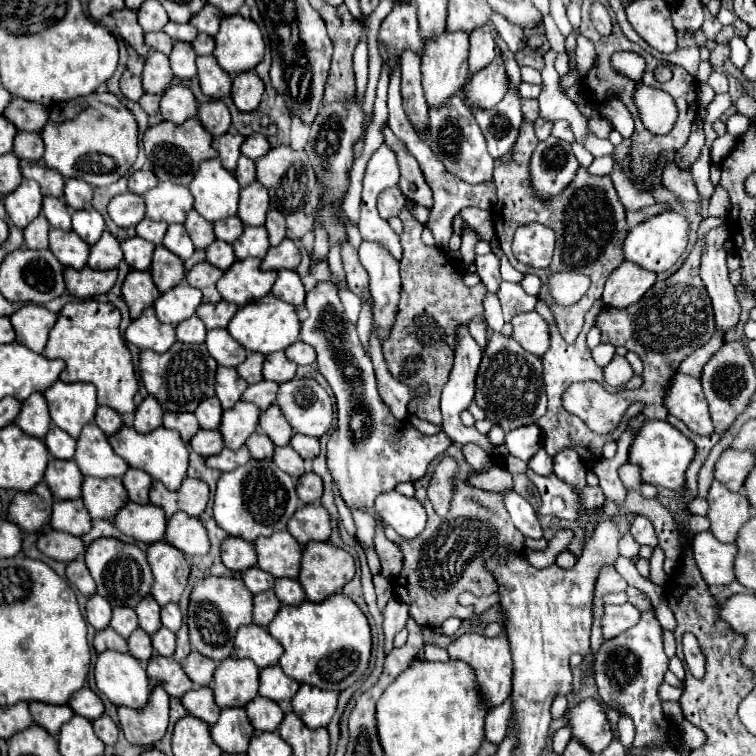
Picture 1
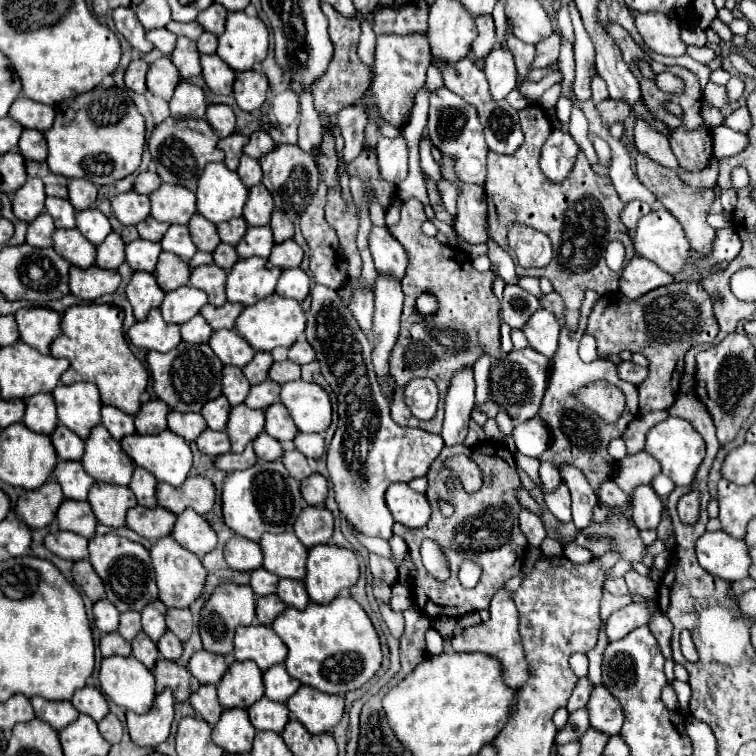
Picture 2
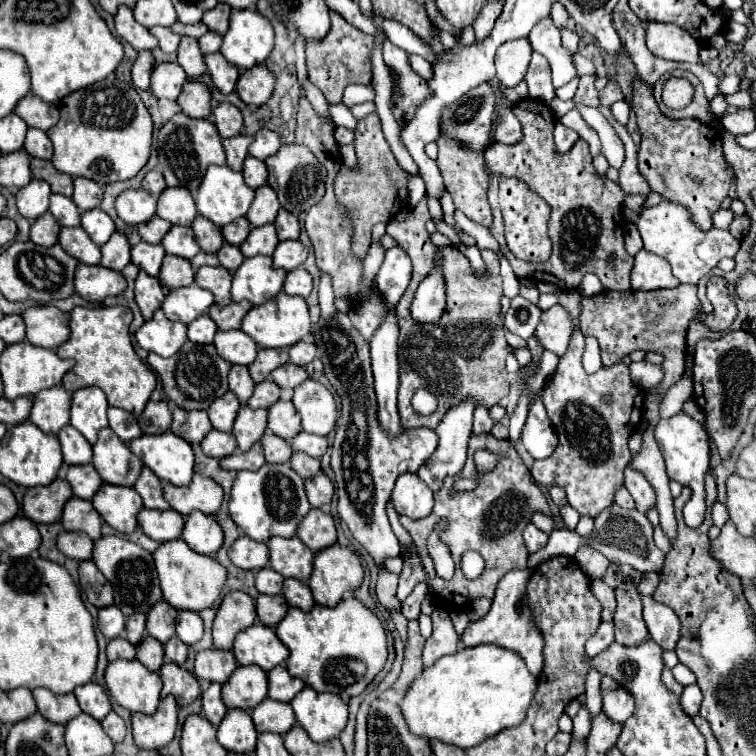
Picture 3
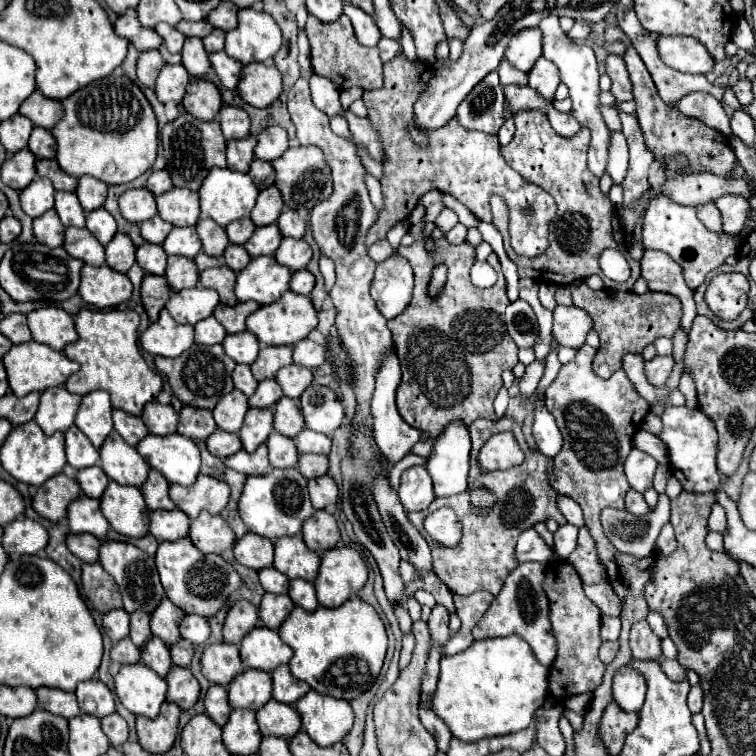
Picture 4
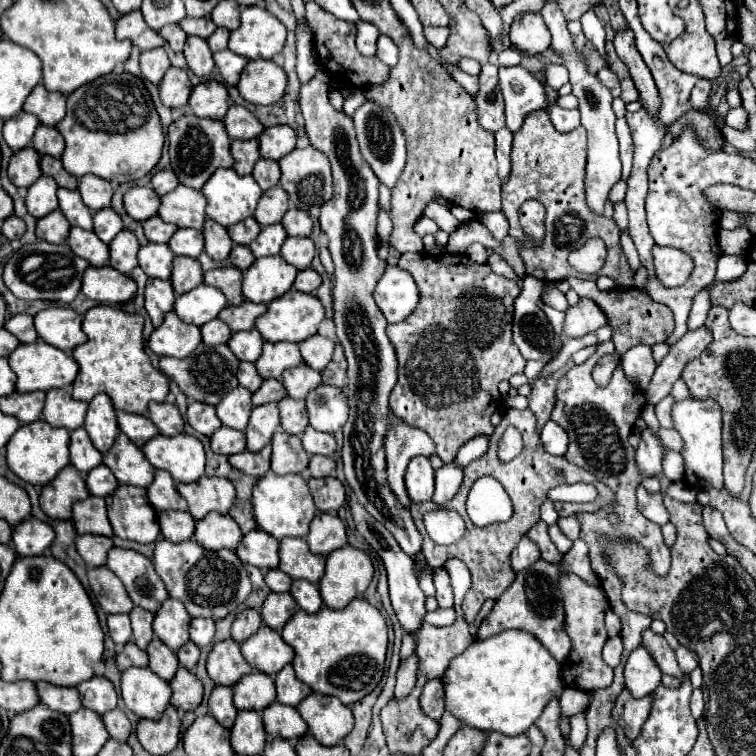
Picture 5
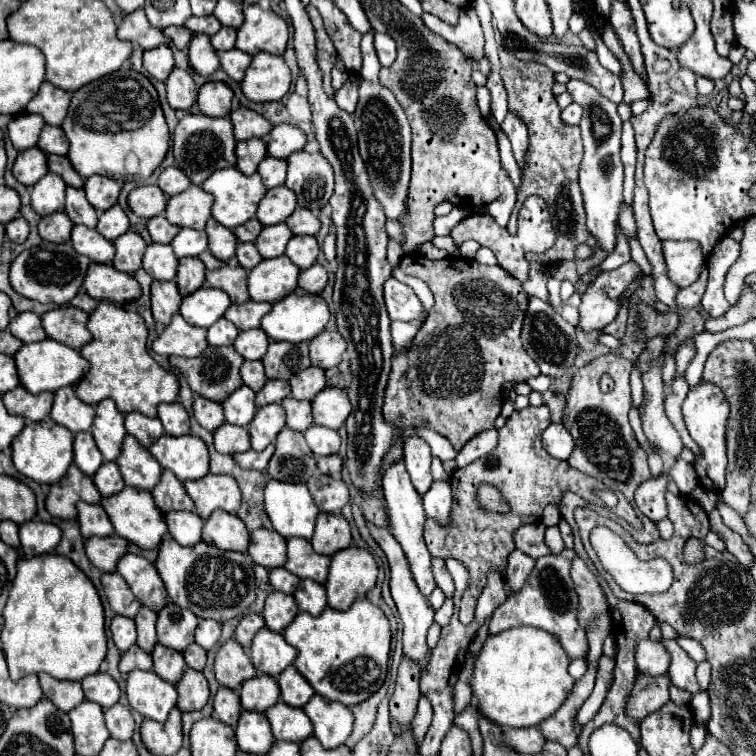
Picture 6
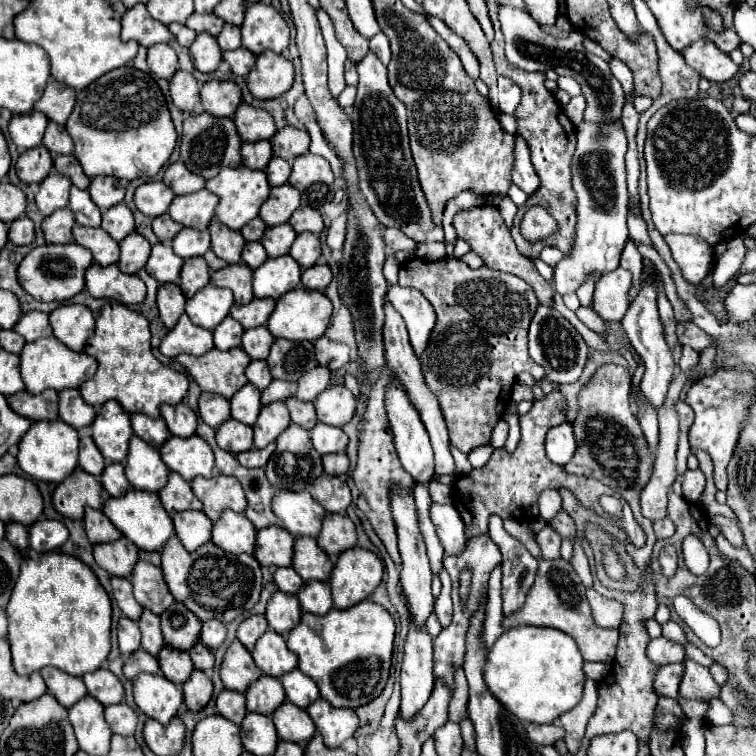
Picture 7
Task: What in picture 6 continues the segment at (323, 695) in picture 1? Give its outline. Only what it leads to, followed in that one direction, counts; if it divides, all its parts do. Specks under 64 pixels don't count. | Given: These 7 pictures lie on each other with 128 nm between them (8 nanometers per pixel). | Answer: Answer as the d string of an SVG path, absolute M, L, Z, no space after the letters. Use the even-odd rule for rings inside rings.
M314 694L302 710L310 718L314 726L314 736L320 740L324 748L342 746L352 732L352 710L340 702L324 700L324 696Z

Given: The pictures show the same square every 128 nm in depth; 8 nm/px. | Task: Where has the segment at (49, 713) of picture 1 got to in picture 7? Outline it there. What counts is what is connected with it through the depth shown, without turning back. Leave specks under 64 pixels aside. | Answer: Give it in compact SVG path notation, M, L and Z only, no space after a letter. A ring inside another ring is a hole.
M42 668L40 674L46 682L48 692L52 692L52 696L56 696L56 700L64 708L70 708L72 704L76 704L76 700L86 696L84 682L78 676L68 676L56 668Z

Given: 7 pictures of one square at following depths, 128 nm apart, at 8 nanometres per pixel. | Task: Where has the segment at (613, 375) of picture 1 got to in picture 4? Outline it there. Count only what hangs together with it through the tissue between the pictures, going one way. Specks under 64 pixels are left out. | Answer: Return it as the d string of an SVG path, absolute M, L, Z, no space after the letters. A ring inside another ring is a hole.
M656 356L652 358L650 362L644 364L644 372L646 372L646 378L652 386L664 386L670 372L672 372L672 366L674 366L674 358L672 356Z

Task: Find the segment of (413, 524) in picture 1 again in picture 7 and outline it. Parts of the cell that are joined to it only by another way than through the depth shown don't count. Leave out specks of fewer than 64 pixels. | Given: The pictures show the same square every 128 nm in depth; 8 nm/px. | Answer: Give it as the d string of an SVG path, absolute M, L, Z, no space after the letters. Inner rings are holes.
M392 380L392 384L386 390L386 412L388 412L390 428L394 432L396 452L400 456L400 462L402 462L404 470L414 478L416 484L430 484L430 480L434 476L434 454L432 454L430 438L428 438L428 432L426 432L424 424L420 422L420 416L418 416L416 408L406 398L406 392L404 392L404 388L398 380Z

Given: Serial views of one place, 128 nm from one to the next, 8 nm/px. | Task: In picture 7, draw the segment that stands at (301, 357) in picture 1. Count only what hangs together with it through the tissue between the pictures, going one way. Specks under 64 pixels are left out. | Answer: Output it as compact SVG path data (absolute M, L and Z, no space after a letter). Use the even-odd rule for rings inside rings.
M320 336L314 342L314 352L316 352L318 364L326 366L330 370L338 370L338 368L346 366L350 360L350 346L344 342L330 340L326 336Z

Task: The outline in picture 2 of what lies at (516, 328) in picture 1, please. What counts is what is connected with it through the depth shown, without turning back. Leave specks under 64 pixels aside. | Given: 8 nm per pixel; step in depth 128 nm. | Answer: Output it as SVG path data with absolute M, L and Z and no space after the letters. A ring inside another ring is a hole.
M544 308L536 310L536 312L528 318L528 322L524 324L522 332L524 332L528 344L530 344L536 352L540 352L540 354L544 354L544 356L548 356L548 358L554 356L554 352L556 352L556 348L558 348L560 324L558 324L558 320L554 318L552 312L548 312L548 310L544 310Z

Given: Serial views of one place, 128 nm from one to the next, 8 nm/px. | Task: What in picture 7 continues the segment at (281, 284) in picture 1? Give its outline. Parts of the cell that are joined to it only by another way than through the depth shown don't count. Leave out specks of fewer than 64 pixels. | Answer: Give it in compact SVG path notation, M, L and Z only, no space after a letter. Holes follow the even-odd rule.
M318 262L302 270L302 286L308 290L324 290L332 280L332 272L326 262Z

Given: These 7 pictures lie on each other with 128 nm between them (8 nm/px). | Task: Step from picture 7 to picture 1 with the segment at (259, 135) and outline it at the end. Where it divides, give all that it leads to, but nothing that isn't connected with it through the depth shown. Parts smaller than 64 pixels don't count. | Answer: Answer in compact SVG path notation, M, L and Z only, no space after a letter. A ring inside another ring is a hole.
M210 100L206 104L200 104L198 106L198 120L212 136L220 136L220 134L228 132L232 126L230 112L222 100Z

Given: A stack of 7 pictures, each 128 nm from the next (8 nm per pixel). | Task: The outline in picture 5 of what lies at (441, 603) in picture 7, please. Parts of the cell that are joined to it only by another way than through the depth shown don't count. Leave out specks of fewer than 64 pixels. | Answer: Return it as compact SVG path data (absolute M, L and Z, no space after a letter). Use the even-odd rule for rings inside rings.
M438 608L438 610L426 614L426 622L432 624L432 626L450 626L454 620L456 620L456 612L454 612L454 608L450 608L450 610L442 610L442 608Z

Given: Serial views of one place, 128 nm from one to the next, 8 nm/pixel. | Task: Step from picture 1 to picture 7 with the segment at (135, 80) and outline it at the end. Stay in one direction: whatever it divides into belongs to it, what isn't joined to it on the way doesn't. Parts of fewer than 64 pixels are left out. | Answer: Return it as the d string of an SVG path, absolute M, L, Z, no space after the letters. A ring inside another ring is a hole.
M154 44L148 48L148 66L152 76L170 80L178 70L178 58L170 44Z

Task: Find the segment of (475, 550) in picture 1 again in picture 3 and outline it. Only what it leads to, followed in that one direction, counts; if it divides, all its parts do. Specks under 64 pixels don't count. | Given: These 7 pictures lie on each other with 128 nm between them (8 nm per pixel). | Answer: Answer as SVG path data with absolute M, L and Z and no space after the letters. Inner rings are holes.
M492 434L472 436L470 444L468 444L468 460L466 460L462 472L458 474L460 478L474 478L476 476L474 452L480 450L480 448L490 450L494 454L506 456L504 458L506 466L498 464L494 470L478 476L478 486L472 492L458 492L456 496L450 496L450 486L444 484L440 488L440 492L434 494L435 504L432 514L422 518L422 520L410 520L406 516L400 516L400 524L414 538L414 544L416 544L416 548L420 552L420 558L424 562L424 570L428 572L432 588L448 588L452 594L460 594L466 600L476 600L476 598L490 598L492 600L496 584L498 584L498 580L506 572L516 570L516 568L526 568L528 550L524 548L522 530L530 522L532 512L540 510L540 512L550 514L544 492L536 486L536 482L532 480L532 474L522 464L518 452L510 446L508 440L498 440ZM444 518L446 518L448 524L446 524L446 530L440 532L440 540L448 544L450 552L454 554L454 562L456 562L456 574L454 574L454 578L450 582L434 578L434 566L432 566L432 560L428 558L428 552L426 552L426 538L428 538L428 534ZM466 550L476 550L486 560L486 572L478 580L466 580L462 576L462 572L460 572L460 556Z

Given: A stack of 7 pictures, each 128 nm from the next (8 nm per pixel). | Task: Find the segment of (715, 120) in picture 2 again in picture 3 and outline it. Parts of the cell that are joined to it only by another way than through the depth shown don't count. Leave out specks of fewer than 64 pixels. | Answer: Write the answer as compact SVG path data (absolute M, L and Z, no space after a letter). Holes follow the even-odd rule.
M716 94L716 96L712 98L712 102L710 102L710 112L720 120L720 118L724 116L726 108L728 108L728 104L726 104L726 100L724 100L724 94Z

